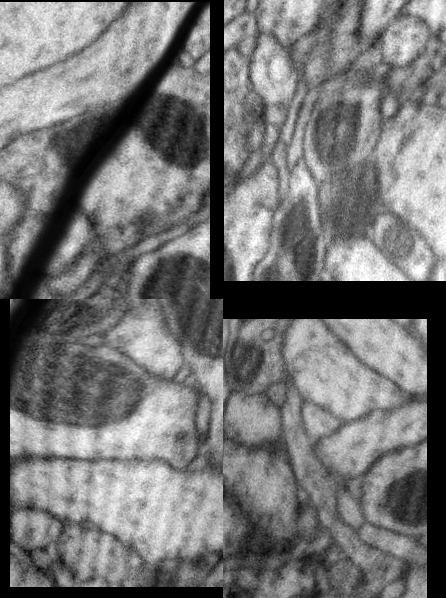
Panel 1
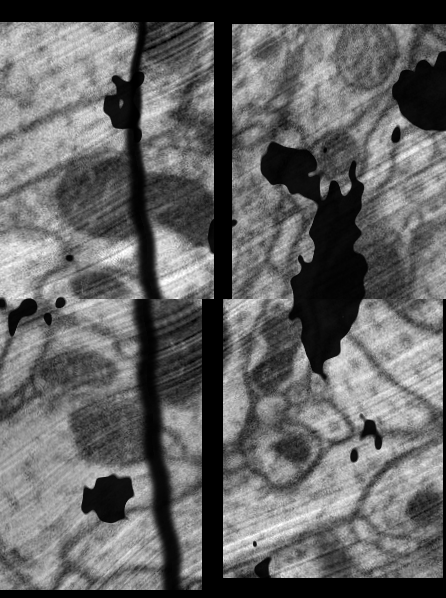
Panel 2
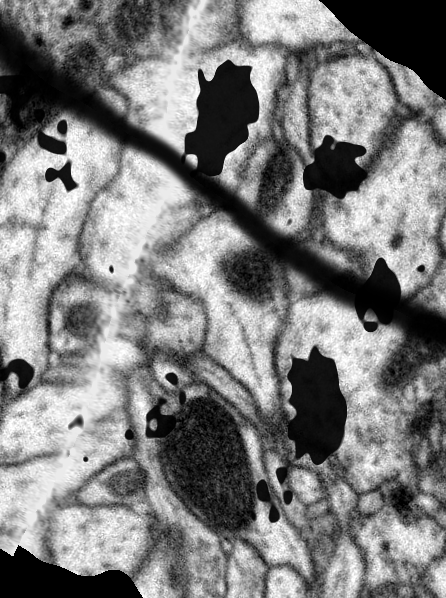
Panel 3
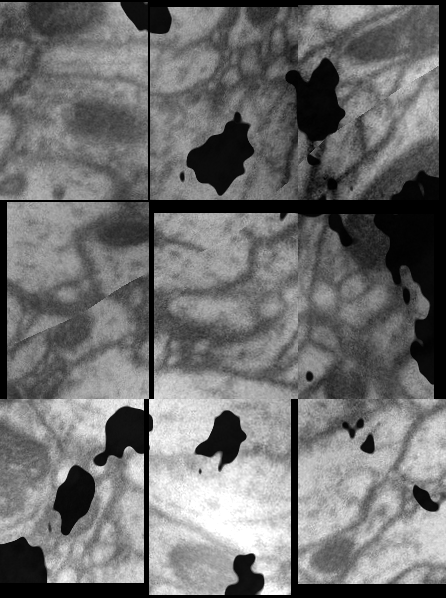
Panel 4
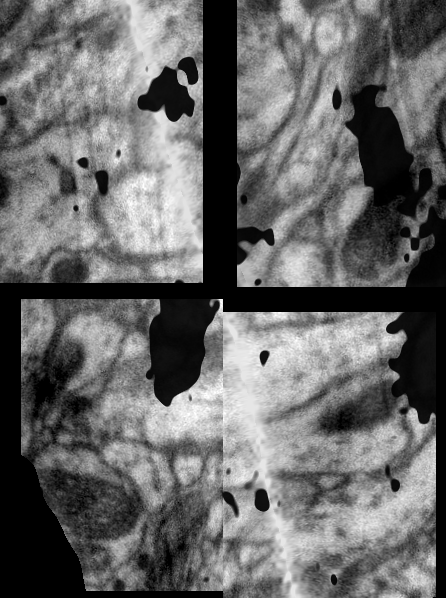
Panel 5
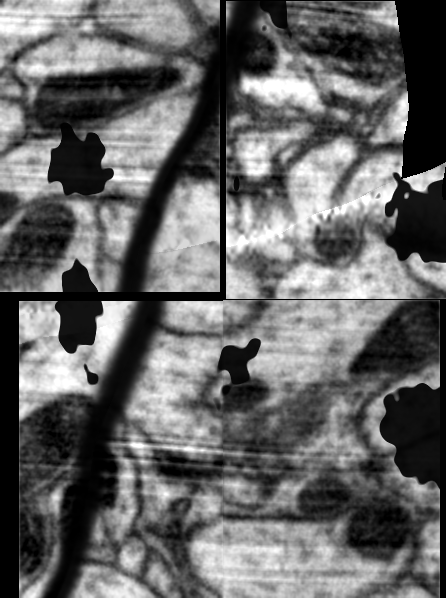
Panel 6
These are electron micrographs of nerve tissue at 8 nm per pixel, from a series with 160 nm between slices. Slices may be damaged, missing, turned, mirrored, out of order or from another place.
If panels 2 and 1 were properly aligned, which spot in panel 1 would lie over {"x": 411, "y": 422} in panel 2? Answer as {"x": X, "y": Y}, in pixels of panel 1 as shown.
{"x": 399, "y": 421}

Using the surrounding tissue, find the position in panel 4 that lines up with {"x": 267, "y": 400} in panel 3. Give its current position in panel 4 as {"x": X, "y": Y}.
{"x": 308, "y": 194}

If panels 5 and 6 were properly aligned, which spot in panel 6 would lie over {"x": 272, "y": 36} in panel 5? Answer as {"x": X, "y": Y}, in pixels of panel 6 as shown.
{"x": 150, "y": 424}

